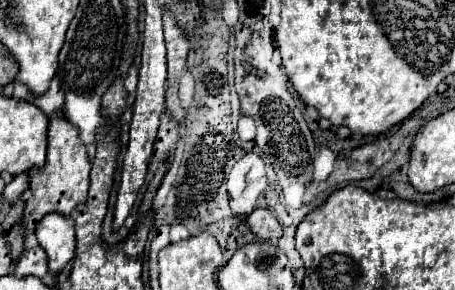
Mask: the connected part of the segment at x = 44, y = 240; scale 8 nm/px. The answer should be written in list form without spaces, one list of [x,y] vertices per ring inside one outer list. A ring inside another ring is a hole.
[[[61,214],[45,216],[37,228],[35,236],[41,248],[49,256],[49,272],[59,274],[63,266],[75,256],[75,222],[73,218]]]

